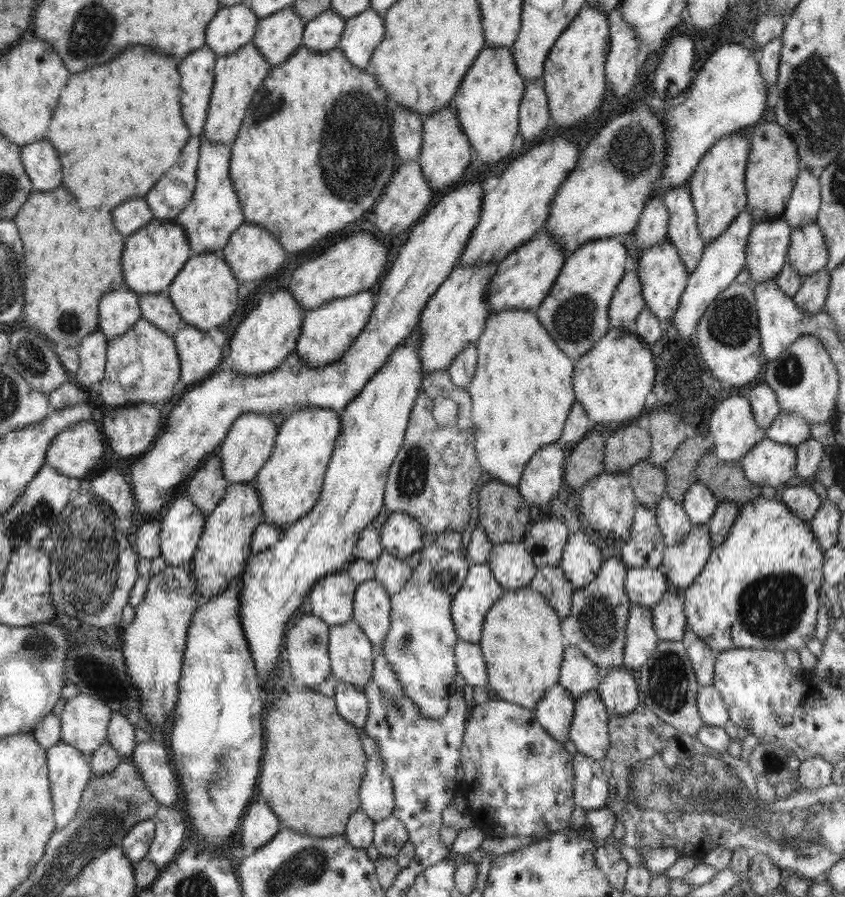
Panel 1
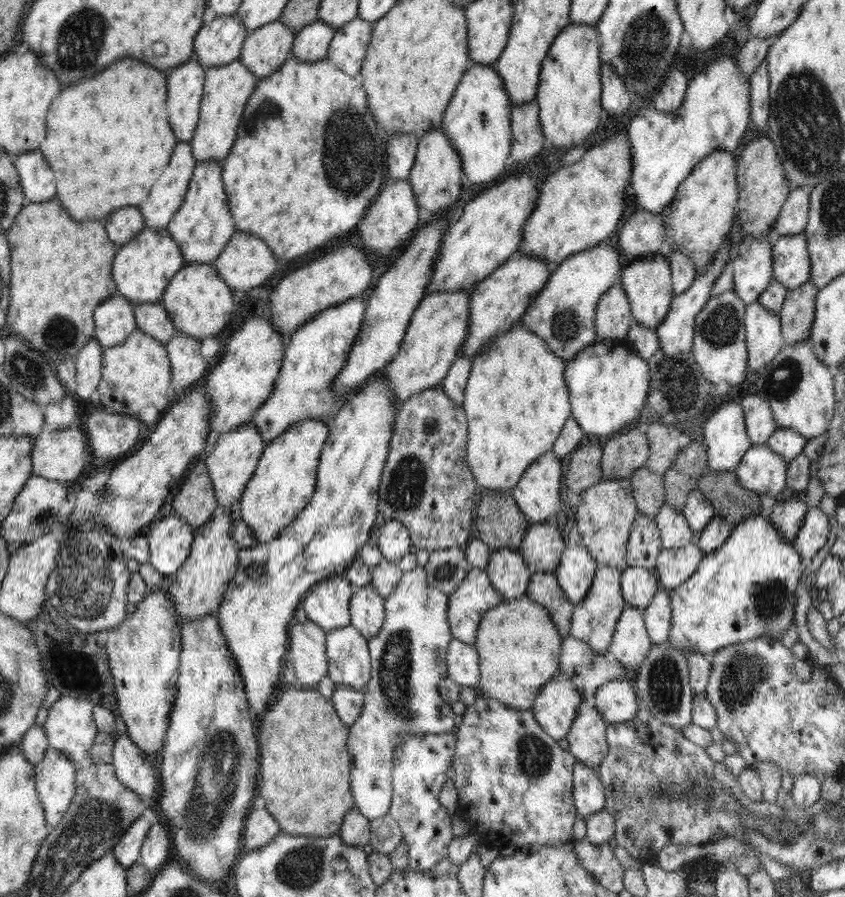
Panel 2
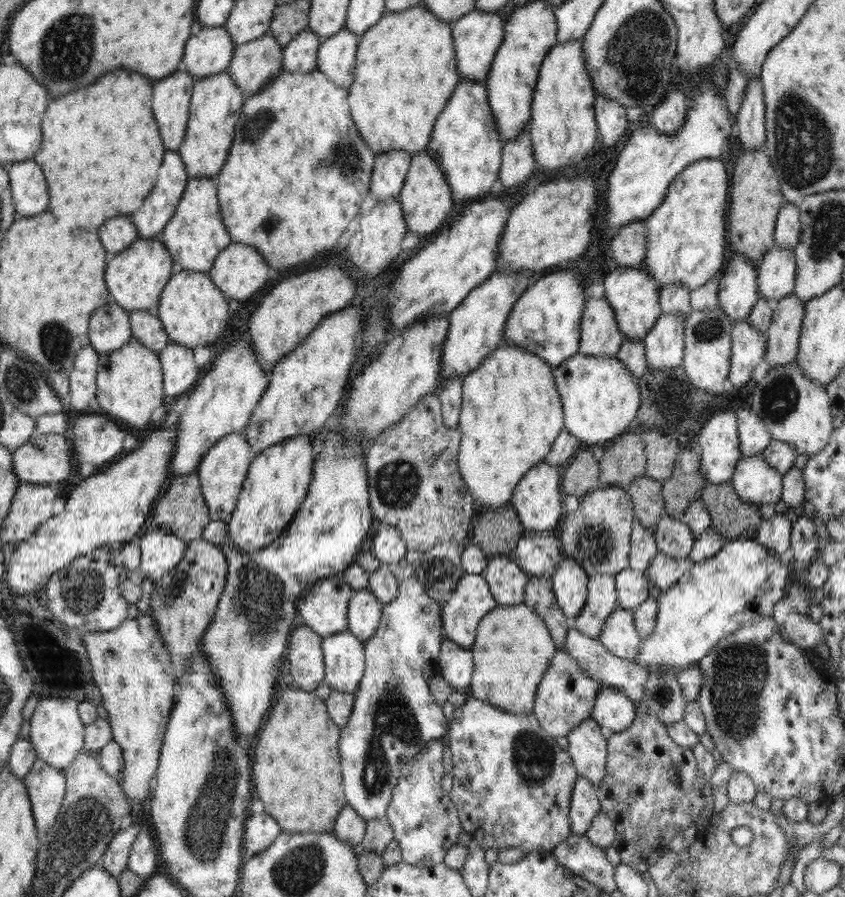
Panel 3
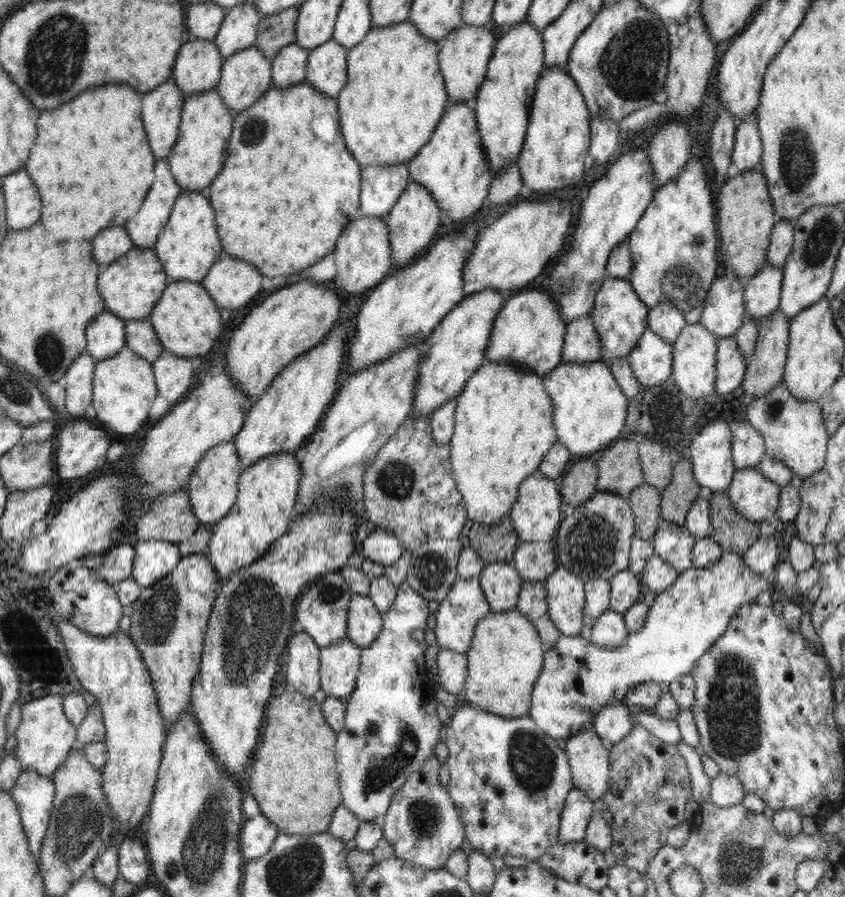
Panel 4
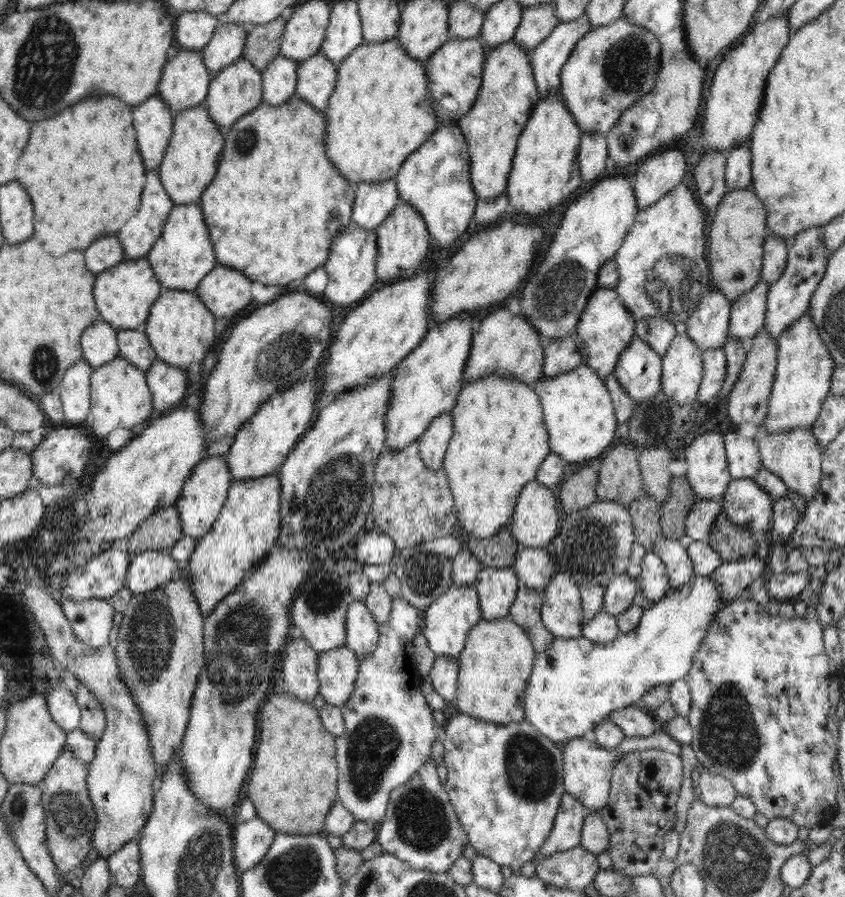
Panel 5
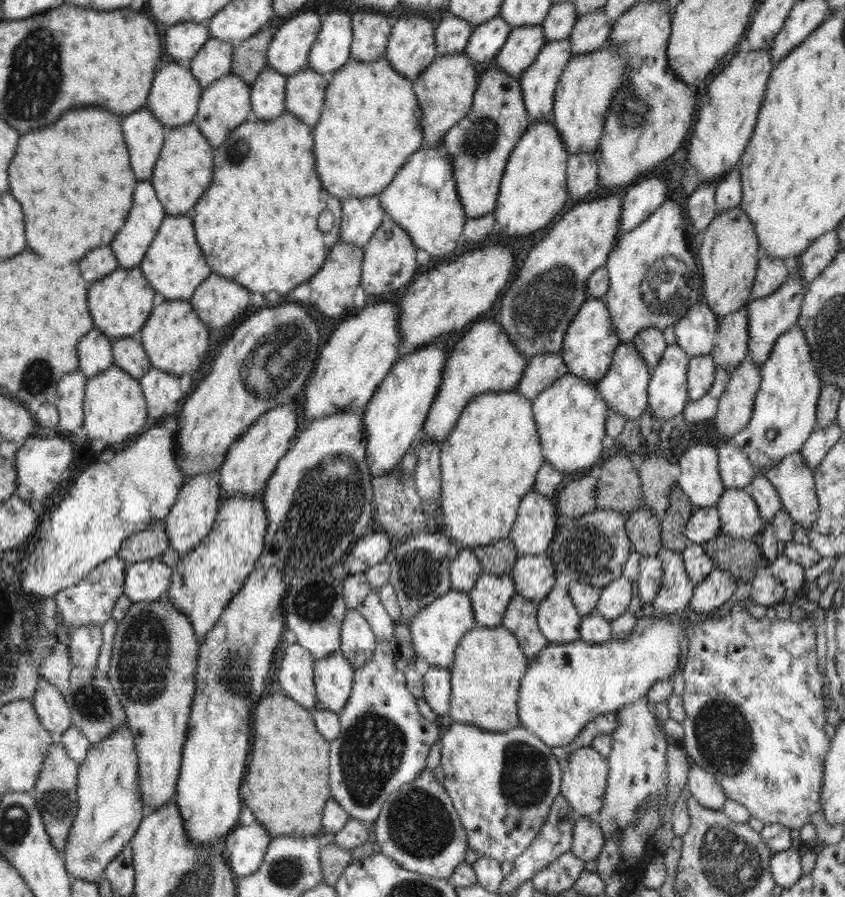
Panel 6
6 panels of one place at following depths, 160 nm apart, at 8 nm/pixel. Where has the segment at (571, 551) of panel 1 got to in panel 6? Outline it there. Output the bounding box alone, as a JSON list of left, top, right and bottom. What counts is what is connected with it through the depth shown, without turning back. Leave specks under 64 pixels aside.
[537,584,580,644]

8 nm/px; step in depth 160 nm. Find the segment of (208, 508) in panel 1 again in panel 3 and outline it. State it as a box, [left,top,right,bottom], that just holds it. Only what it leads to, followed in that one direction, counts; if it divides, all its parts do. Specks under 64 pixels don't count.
[150,468,211,544]

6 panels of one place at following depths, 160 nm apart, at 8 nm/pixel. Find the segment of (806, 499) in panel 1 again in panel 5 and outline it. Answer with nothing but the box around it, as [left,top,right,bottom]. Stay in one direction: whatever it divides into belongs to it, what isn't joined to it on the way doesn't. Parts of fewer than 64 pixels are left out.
[709,553,767,604]

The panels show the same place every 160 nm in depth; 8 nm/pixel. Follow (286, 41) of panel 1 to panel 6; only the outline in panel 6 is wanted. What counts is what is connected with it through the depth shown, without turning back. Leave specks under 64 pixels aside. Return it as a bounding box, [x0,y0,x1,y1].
[193,73,252,149]

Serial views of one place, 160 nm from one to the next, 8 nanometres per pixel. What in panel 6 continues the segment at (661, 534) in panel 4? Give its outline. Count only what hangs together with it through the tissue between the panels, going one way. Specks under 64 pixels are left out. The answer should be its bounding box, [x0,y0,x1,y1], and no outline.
[645,548,695,616]

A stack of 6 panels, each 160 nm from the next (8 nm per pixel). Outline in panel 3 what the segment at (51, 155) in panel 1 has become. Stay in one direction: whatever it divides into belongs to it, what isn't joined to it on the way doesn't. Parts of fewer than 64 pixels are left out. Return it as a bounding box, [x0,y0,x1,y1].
[7,159,48,217]

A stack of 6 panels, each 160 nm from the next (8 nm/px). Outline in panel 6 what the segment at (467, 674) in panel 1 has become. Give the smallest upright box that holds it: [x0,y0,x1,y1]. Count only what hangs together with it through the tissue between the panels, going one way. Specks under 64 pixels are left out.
[423,666,451,716]

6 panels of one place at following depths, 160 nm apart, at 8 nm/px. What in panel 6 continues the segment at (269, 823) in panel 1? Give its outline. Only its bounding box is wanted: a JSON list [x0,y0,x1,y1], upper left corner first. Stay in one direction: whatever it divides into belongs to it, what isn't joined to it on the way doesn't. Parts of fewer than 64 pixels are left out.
[227,824,272,878]

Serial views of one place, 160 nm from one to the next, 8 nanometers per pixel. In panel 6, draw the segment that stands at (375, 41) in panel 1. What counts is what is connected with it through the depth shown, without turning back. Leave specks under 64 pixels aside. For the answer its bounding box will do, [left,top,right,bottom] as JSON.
[285,65,328,128]

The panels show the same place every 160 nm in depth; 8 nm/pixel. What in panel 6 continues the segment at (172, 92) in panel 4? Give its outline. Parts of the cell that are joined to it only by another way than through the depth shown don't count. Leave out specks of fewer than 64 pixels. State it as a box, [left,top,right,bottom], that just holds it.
[121,108,167,180]

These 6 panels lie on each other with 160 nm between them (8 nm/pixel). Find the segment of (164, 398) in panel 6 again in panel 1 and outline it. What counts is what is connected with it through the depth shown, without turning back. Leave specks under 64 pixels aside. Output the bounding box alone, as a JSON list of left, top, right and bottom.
[173,324,224,385]

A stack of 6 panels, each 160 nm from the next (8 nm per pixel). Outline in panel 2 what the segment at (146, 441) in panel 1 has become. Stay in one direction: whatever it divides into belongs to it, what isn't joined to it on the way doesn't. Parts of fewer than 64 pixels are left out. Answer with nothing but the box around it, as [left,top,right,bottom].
[82,410,144,460]

